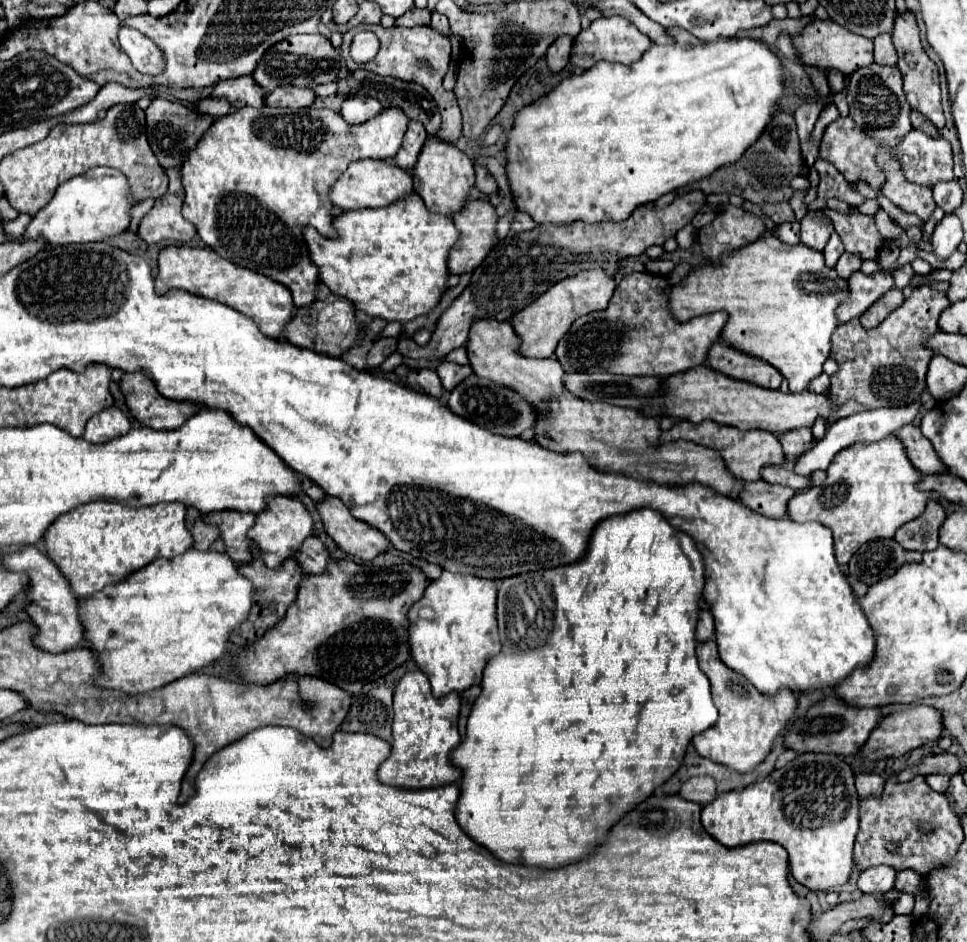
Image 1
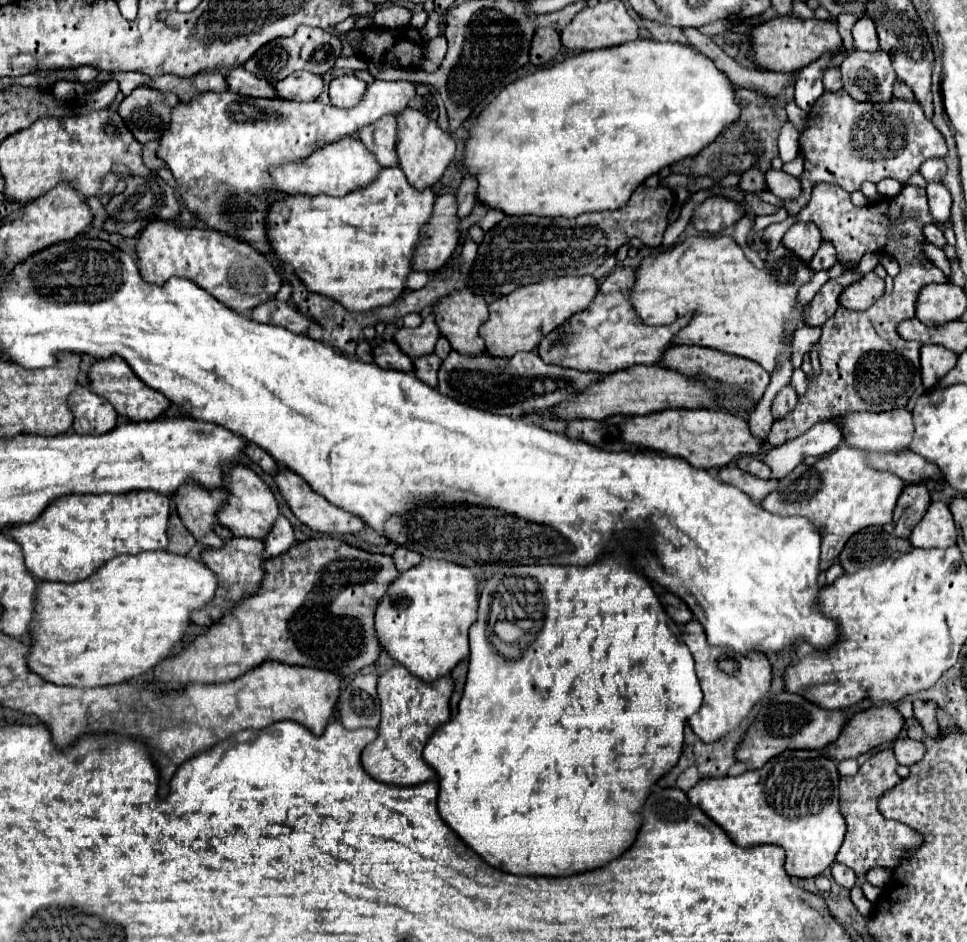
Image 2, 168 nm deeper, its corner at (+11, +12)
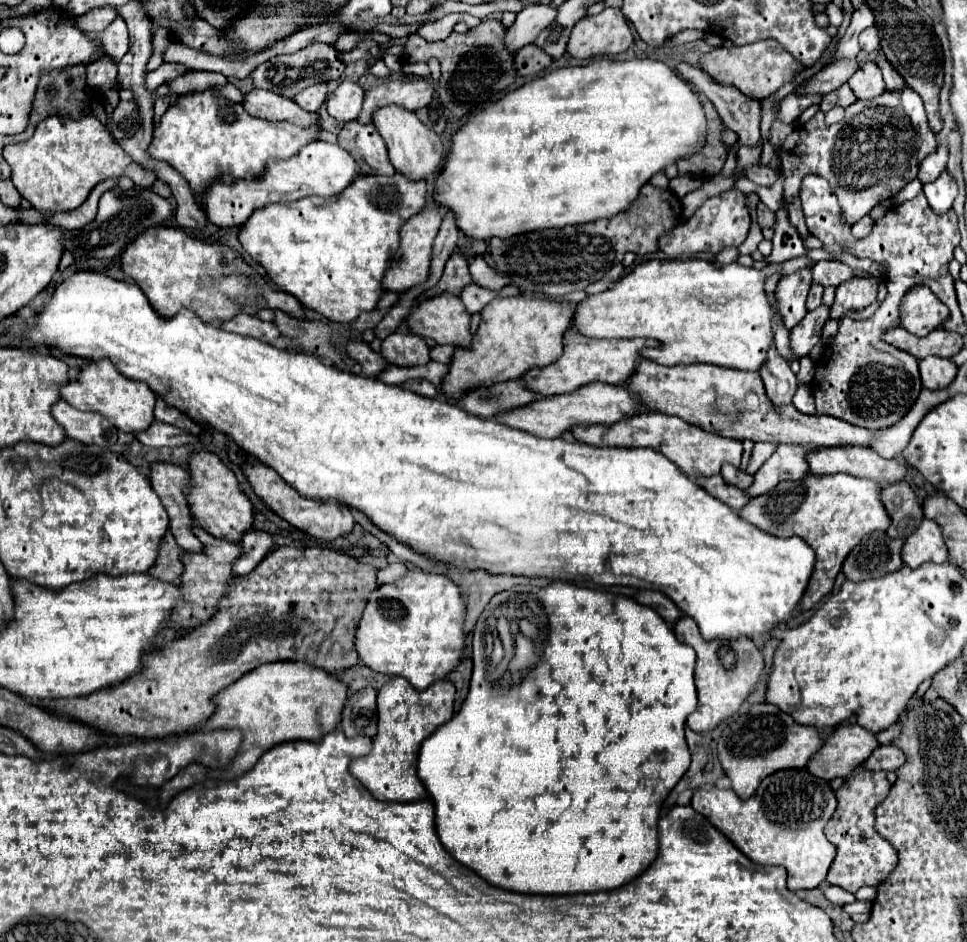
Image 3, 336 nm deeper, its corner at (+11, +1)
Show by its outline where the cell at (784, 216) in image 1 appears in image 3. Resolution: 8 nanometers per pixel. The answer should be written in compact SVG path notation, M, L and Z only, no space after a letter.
M758 203L758 225L760 227L774 227L776 223L776 215L764 205L764 203Z

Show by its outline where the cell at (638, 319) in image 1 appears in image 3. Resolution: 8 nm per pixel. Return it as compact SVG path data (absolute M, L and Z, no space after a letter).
M570 327L568 333L564 333L562 357L546 367L530 369L524 375L524 379L530 389L544 393L544 397L572 393L574 389L580 389L594 381L610 383L610 385L624 385L634 375L638 361L642 361L640 353L646 347L660 347L660 341L656 339L592 339L592 337L584 337L578 329Z

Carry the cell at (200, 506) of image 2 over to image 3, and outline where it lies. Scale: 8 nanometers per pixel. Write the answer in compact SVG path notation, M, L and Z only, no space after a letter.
M156 463L152 465L150 481L156 495L160 497L162 505L168 511L168 517L172 521L172 535L176 537L176 543L180 543L184 551L200 553L204 545L192 533L194 519L190 513L190 505L186 503L188 501L186 491L190 489L188 471L172 463Z

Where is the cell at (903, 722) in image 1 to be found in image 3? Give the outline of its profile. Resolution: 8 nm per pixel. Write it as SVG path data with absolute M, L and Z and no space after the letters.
M860 725L838 727L826 737L824 747L810 759L808 771L826 781L836 777L846 779L872 755L876 747L880 747L880 743L872 731Z

